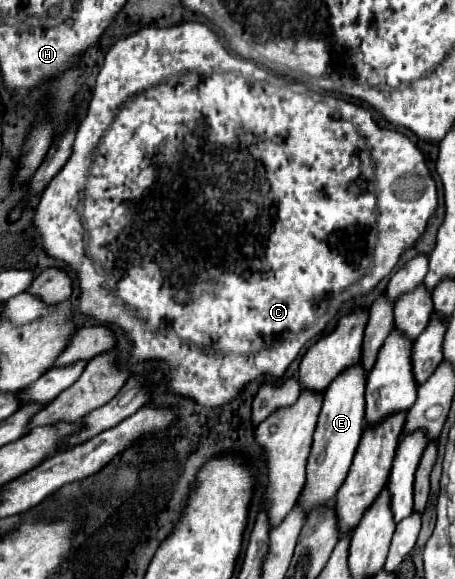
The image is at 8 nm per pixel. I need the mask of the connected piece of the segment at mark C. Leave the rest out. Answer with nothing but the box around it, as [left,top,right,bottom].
[34,22,438,406]

